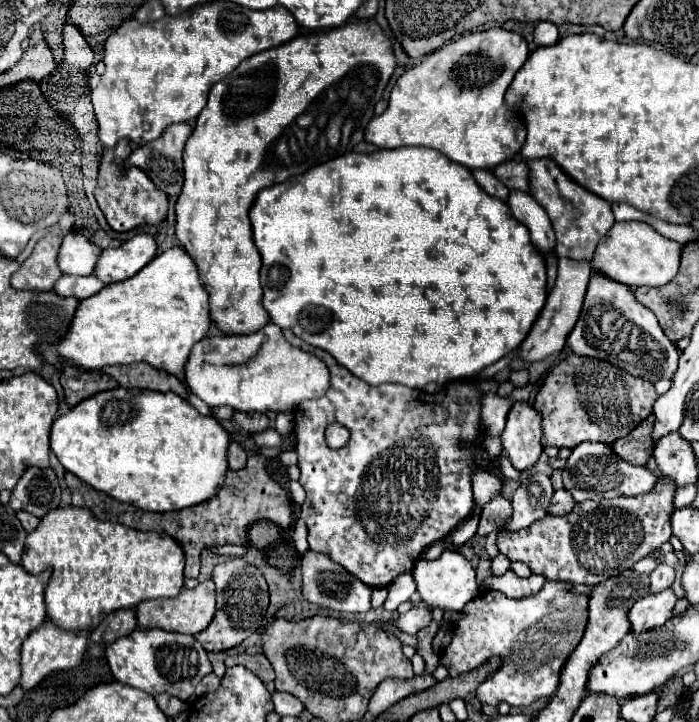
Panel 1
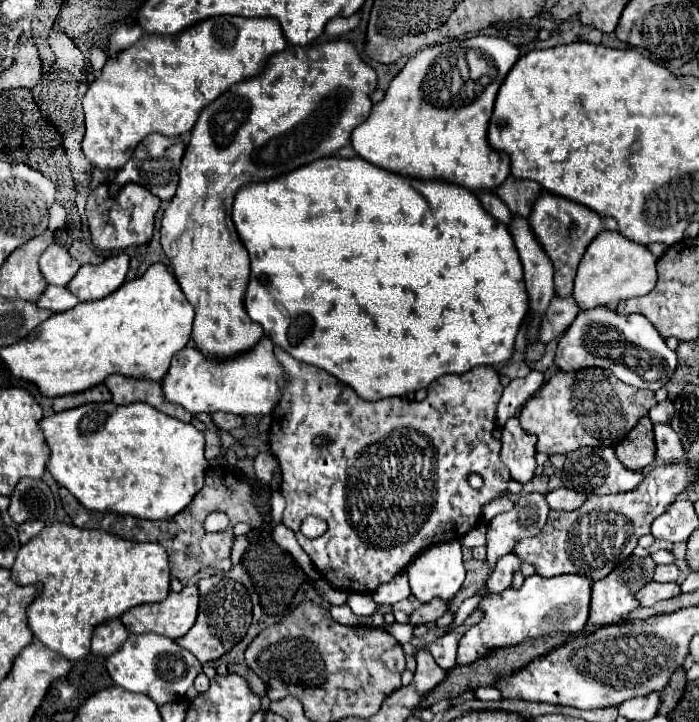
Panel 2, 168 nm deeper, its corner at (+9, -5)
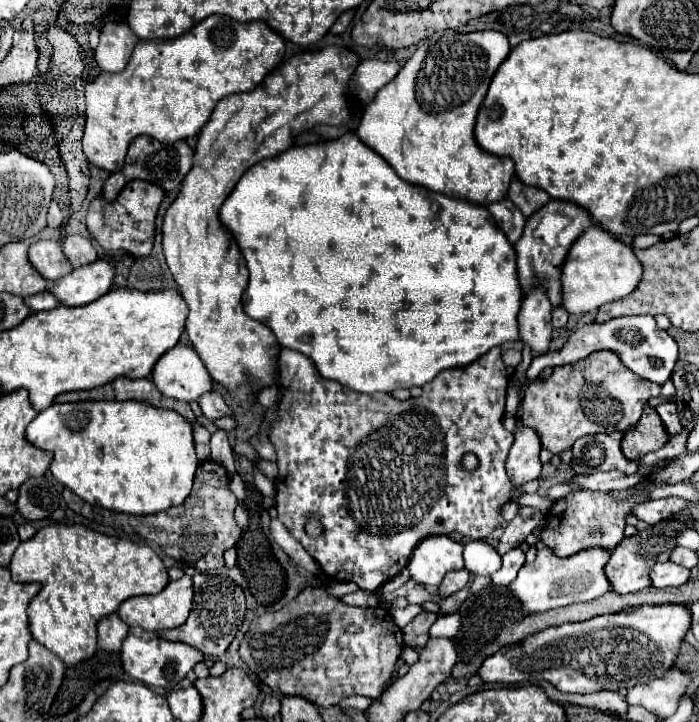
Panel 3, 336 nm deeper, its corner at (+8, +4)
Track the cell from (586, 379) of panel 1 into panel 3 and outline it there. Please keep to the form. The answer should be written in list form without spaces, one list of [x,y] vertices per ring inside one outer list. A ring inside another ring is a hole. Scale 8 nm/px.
[[[604,349],[604,351],[592,353],[586,359],[580,359],[576,363],[554,367],[552,375],[544,381],[532,381],[526,387],[524,397],[522,397],[520,421],[538,433],[544,449],[548,449],[550,453],[562,453],[566,449],[572,449],[574,441],[584,435],[626,431],[640,419],[642,409],[646,407],[646,401],[654,395],[660,395],[660,385],[642,379],[636,373],[630,373],[630,369],[626,369],[626,365],[622,365],[620,357],[614,351]]]

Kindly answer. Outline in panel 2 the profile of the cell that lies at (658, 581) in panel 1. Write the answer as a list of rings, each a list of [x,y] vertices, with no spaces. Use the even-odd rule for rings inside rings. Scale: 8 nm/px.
[[[675,564],[669,566],[655,566],[655,574],[653,574],[653,582],[675,582],[679,576],[679,570]]]

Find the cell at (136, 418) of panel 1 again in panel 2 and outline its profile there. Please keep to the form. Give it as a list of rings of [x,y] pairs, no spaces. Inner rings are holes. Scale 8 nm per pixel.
[[[93,402],[93,404],[83,404],[71,410],[63,410],[59,414],[53,414],[49,418],[43,418],[39,422],[39,428],[43,430],[45,442],[51,450],[51,458],[47,462],[47,470],[51,472],[51,476],[57,480],[57,484],[65,486],[85,508],[89,510],[99,510],[99,512],[117,512],[117,514],[129,514],[135,518],[147,518],[147,520],[165,520],[165,518],[173,518],[177,512],[181,512],[191,500],[193,496],[201,490],[203,486],[203,476],[205,470],[209,468],[209,462],[205,460],[205,436],[203,432],[199,432],[191,422],[181,422],[177,418],[171,418],[159,410],[155,410],[153,406],[145,404],[145,402],[133,402],[127,406],[117,406],[115,402]]]

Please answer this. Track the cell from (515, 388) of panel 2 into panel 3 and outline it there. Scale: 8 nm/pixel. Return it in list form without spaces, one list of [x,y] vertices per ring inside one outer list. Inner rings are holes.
[[[638,315],[638,317],[618,317],[614,321],[602,323],[602,325],[584,325],[580,329],[576,329],[570,339],[566,341],[566,345],[560,351],[552,351],[546,355],[538,355],[532,359],[526,375],[528,381],[534,381],[542,369],[546,367],[558,367],[558,365],[566,365],[566,363],[574,363],[582,357],[588,357],[594,351],[600,349],[612,349],[614,353],[618,353],[618,357],[622,359],[622,363],[632,369],[636,375],[654,381],[658,385],[664,385],[670,379],[670,373],[678,361],[678,345],[676,341],[662,329],[656,327],[654,317],[650,315]]]

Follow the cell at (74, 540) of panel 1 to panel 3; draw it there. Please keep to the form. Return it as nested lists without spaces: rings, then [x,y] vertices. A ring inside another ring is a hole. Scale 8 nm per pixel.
[[[82,525],[42,527],[32,539],[18,545],[10,563],[10,573],[16,583],[42,583],[40,593],[28,605],[28,627],[32,637],[60,657],[68,667],[90,659],[96,653],[96,625],[102,617],[118,611],[118,605],[130,597],[160,593],[168,583],[168,571],[162,559],[148,545],[108,537]]]

